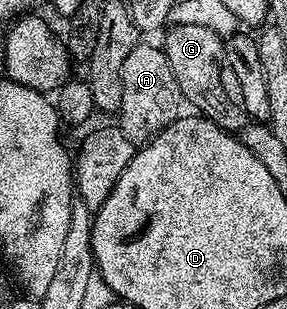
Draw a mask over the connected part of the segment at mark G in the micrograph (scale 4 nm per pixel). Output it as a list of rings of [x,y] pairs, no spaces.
[[[171,24],[166,29],[167,37],[161,40],[165,58],[169,58],[169,66],[173,70],[173,78],[177,78],[180,97],[192,104],[194,111],[200,116],[212,120],[219,128],[238,134],[247,127],[249,117],[242,103],[236,102],[227,93],[223,85],[225,80],[225,40],[217,35],[209,26],[181,26]]]

